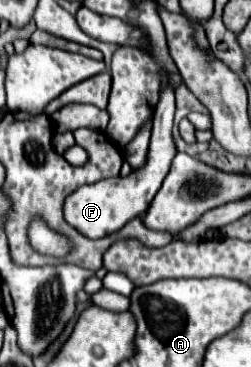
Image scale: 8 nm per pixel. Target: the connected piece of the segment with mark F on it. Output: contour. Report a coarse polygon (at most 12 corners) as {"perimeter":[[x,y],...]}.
{"perimeter":[[163,87],[147,161],[67,195],[65,221],[91,239],[143,215],[173,157],[175,93]]}

